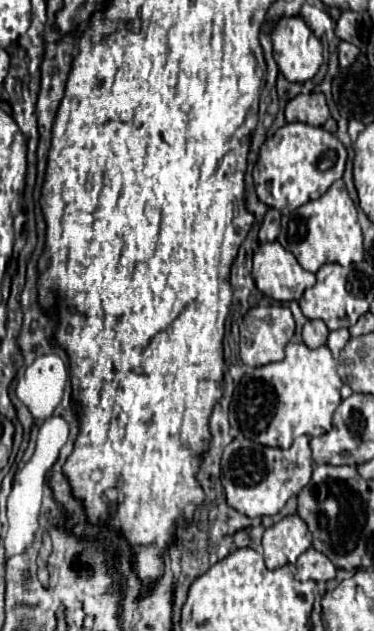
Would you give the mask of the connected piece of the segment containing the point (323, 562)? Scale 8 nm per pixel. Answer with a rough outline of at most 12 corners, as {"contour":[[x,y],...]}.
{"contour":[[310,547],[298,557],[298,581],[334,579],[336,567]]}

